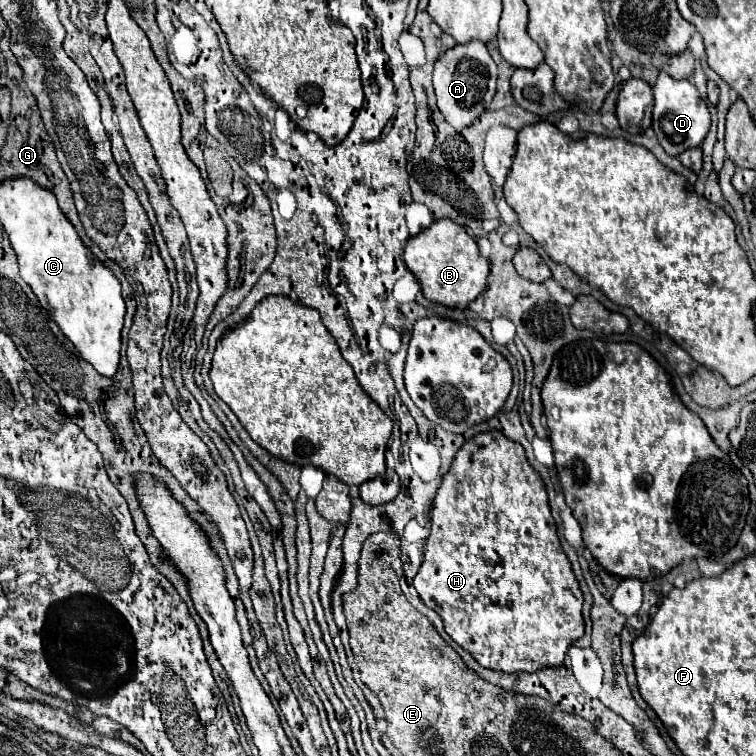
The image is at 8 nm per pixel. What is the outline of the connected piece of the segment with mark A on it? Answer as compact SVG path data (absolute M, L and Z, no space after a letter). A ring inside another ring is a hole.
M471 40L465 46L457 44L455 48L447 50L439 56L433 68L433 86L437 96L437 106L445 120L455 128L461 130L469 126L493 100L495 96L495 82L497 82L497 66L487 52L487 46L479 40Z

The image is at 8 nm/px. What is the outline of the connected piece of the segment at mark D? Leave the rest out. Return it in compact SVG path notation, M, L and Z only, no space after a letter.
M659 72L657 82L653 86L653 98L653 130L665 152L671 156L679 156L687 148L699 146L701 140L707 136L711 124L709 108L701 100L699 90L689 80L673 80L667 72Z

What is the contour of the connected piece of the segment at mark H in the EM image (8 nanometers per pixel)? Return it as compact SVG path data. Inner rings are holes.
M497 430L475 434L469 442L465 442L459 448L449 472L443 476L443 482L435 494L435 500L433 500L433 524L431 524L431 534L427 538L427 550L423 554L421 568L419 568L417 576L413 578L413 584L415 584L419 598L441 616L441 620L445 624L445 632L461 648L465 648L481 666L491 668L491 670L537 672L539 668L545 668L545 666L559 666L567 654L567 648L577 638L581 638L583 630L585 630L583 616L581 616L583 592L581 592L577 578L571 570L571 562L561 548L561 542L557 536L557 526L555 526L555 520L553 520L549 504L547 504L545 484L543 484L541 476L537 476L537 472L527 462L527 456L525 456L525 450L521 448L521 444L505 438L503 432L497 432Z

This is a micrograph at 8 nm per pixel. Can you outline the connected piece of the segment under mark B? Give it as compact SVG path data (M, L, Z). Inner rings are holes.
M441 218L421 234L409 238L403 250L403 260L407 268L419 278L423 296L447 308L463 310L487 288L489 276L487 258L481 256L473 236L469 236L463 226L455 224L449 218Z

